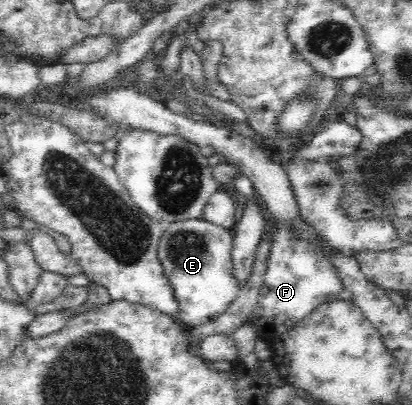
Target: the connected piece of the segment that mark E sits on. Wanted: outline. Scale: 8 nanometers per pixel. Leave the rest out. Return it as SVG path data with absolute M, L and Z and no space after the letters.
M201 218L184 219L164 227L158 258L177 302L174 318L186 328L217 319L237 299L242 285L233 274L233 243L232 232Z

